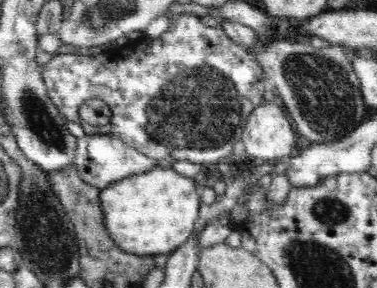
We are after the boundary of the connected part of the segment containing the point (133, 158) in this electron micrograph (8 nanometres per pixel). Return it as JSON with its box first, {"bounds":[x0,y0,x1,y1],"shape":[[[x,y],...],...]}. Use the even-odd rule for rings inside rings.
{"bounds":[73,134,158,190],"shape":[[[84,134],[78,138],[76,157],[73,158],[73,167],[76,168],[80,179],[84,183],[103,190],[110,184],[124,180],[128,176],[136,176],[158,166],[157,160],[140,153],[140,151],[126,145],[120,138],[105,136],[104,134]]]}

